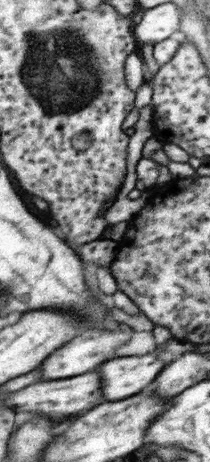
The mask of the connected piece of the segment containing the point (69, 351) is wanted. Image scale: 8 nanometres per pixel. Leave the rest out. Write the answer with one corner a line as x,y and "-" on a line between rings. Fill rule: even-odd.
120,325
114,331
84,331
68,345
62,345
40,365
40,379
66,379
86,373
108,359
108,355
120,347
132,335
131,329

